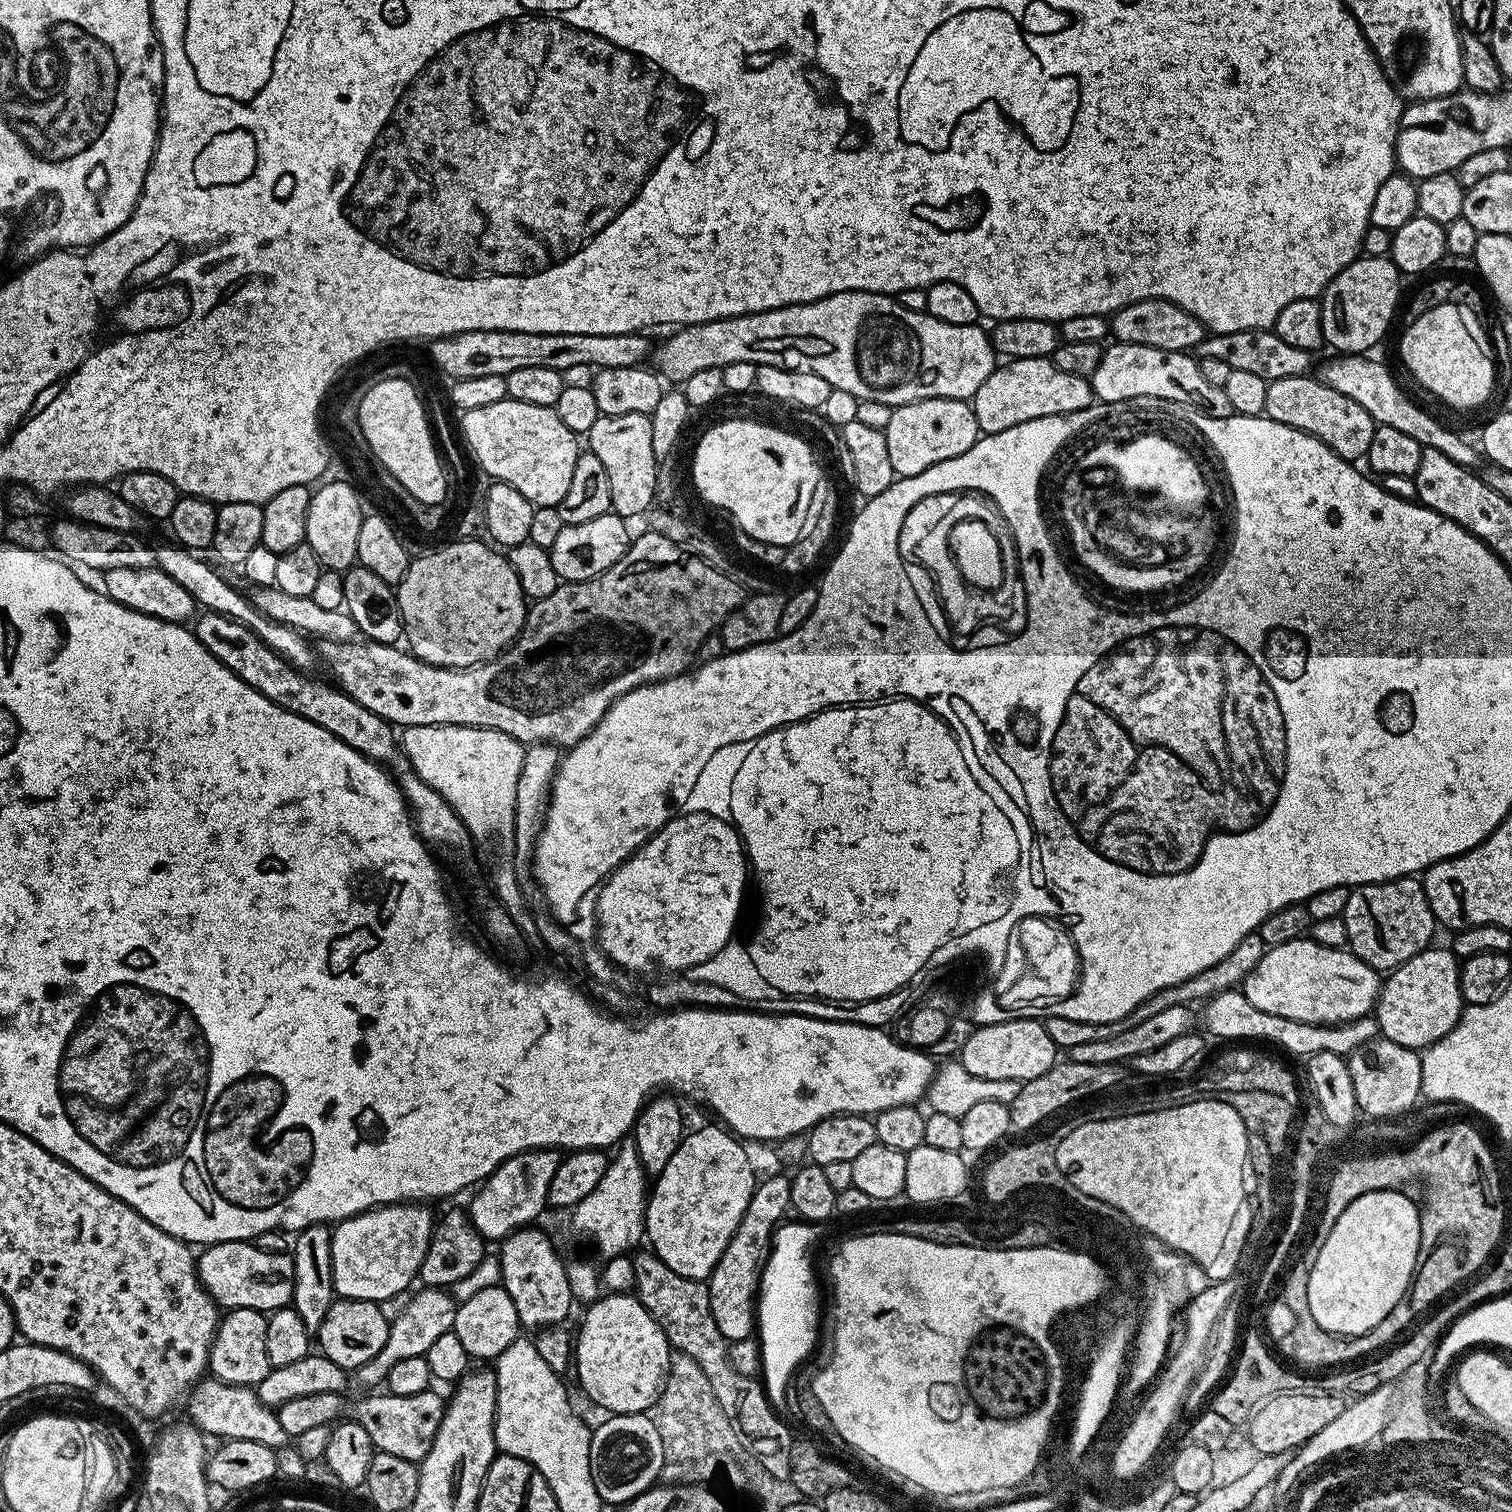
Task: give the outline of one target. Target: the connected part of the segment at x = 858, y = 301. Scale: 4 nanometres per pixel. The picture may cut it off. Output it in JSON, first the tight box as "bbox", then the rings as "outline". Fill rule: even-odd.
{"bbox":[654,292,998,406],"outline":[[[839,292],[821,300],[815,300],[809,304],[791,304],[785,308],[775,308],[774,310],[766,310],[765,312],[755,312],[754,314],[746,314],[745,316],[735,316],[734,318],[726,318],[725,320],[715,320],[714,322],[706,322],[705,324],[690,324],[681,327],[679,330],[673,331],[676,333],[669,340],[664,340],[661,344],[657,343],[655,345],[654,361],[656,360],[656,364],[654,363],[654,368],[665,381],[676,380],[676,382],[682,382],[686,378],[691,378],[693,374],[698,374],[698,370],[710,370],[711,368],[723,369],[728,364],[733,364],[734,362],[750,362],[757,366],[769,364],[770,366],[778,366],[779,368],[789,368],[795,372],[818,374],[818,378],[826,378],[826,382],[830,382],[832,388],[846,390],[848,393],[857,396],[860,401],[869,400],[870,402],[882,402],[883,404],[893,406],[918,402],[919,400],[929,400],[930,398],[971,401],[972,395],[978,390],[978,386],[982,386],[982,382],[986,382],[986,378],[990,378],[990,374],[998,367],[998,353],[992,346],[989,333],[987,331],[983,332],[980,327],[979,323],[954,326],[953,324],[947,324],[938,318],[934,318],[928,311],[915,312],[914,310],[906,310],[906,306],[902,306],[891,295],[882,292]]]}

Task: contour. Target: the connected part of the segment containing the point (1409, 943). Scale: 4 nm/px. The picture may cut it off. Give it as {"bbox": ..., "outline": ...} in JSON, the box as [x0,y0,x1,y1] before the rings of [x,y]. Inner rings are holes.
{"bbox":[1343,876,1438,974],"outline":[[[1401,876],[1399,880],[1384,880],[1381,884],[1358,884],[1349,891],[1346,898],[1346,910],[1343,915],[1348,935],[1348,948],[1362,962],[1375,968],[1381,974],[1387,974],[1399,964],[1405,964],[1419,952],[1433,943],[1432,935],[1438,931],[1430,902],[1426,902],[1423,883],[1411,876]]]}

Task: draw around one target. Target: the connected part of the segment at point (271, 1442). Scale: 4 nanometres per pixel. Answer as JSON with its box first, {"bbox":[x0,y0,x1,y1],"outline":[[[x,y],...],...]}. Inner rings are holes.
{"bbox":[186,1378,290,1450],"outline":[[[204,1378],[192,1389],[186,1400],[187,1404],[191,1422],[209,1437],[212,1435],[224,1440],[262,1442],[262,1446],[273,1450],[280,1450],[284,1443],[289,1443],[290,1438],[286,1430],[282,1430],[282,1422],[278,1422],[275,1411],[263,1404],[251,1388]]]}

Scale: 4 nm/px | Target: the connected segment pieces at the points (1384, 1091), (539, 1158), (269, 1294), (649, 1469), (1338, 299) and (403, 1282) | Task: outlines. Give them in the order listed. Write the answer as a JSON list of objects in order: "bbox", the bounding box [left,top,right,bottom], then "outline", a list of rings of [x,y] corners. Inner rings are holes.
[{"bbox":[1346,1038,1422,1120],"outline":[[[1377,1038],[1349,1052],[1346,1059],[1350,1079],[1354,1082],[1356,1103],[1363,1115],[1365,1112],[1376,1120],[1386,1120],[1399,1118],[1417,1107],[1422,1096],[1422,1056],[1417,1049],[1403,1048],[1398,1042]]]},{"bbox":[466,1148,561,1242],"outline":[[[533,1148],[526,1152],[514,1154],[508,1160],[503,1160],[489,1174],[488,1179],[483,1181],[471,1193],[471,1195],[473,1194],[472,1201],[466,1204],[468,1217],[478,1230],[478,1234],[488,1242],[492,1242],[492,1240],[503,1242],[511,1232],[517,1232],[520,1228],[527,1228],[533,1222],[536,1222],[536,1219],[543,1214],[544,1208],[549,1207],[548,1191],[550,1190],[550,1182],[554,1178],[554,1170],[558,1170],[561,1159],[561,1153],[555,1148]]]},{"bbox":[196,1240,294,1314],"outline":[[[227,1240],[221,1244],[209,1244],[199,1253],[196,1261],[196,1275],[200,1278],[200,1284],[210,1294],[210,1298],[221,1309],[249,1308],[265,1314],[277,1312],[280,1308],[287,1308],[292,1303],[292,1291],[294,1290],[294,1262],[291,1255],[284,1252],[267,1252],[259,1248],[259,1243],[246,1240]]]},{"bbox":[590,1414,666,1506],"outline":[[[612,1414],[607,1417],[605,1424],[591,1429],[590,1442],[590,1478],[594,1478],[594,1490],[598,1490],[605,1505],[623,1506],[629,1500],[653,1487],[660,1476],[660,1471],[666,1465],[662,1438],[658,1438],[658,1426],[654,1426],[651,1415],[648,1414]]]},{"bbox":[1319,255,1402,354],"outline":[[[1361,255],[1350,266],[1346,266],[1323,290],[1319,297],[1322,310],[1322,334],[1325,345],[1340,354],[1364,354],[1384,336],[1392,315],[1396,312],[1396,303],[1400,300],[1400,280],[1402,273],[1396,269],[1388,256]]]},{"bbox":[331,1202,434,1300],"outline":[[[401,1202],[398,1204],[386,1204],[382,1208],[371,1208],[368,1212],[359,1212],[357,1216],[351,1216],[348,1220],[341,1220],[331,1229],[332,1234],[332,1264],[333,1264],[333,1286],[335,1295],[345,1300],[390,1300],[399,1297],[399,1292],[404,1292],[419,1277],[422,1258],[426,1258],[426,1250],[430,1246],[432,1229],[434,1227],[434,1215],[428,1206],[421,1206],[416,1202]]]}]

